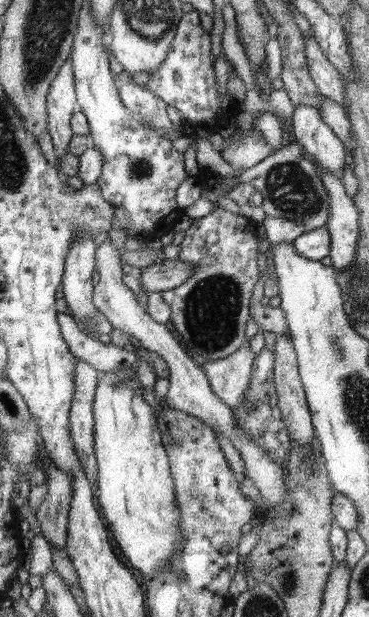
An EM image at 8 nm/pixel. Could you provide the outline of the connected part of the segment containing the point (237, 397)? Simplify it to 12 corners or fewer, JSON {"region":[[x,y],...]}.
{"region":[[245,342],[233,355],[202,364],[227,406],[244,403],[255,355]]}

